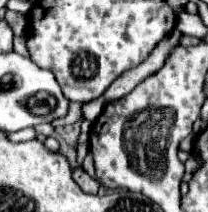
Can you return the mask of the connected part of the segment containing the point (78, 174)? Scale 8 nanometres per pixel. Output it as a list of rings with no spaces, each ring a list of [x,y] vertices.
[[[74,169],[74,181],[76,181],[76,183],[80,185],[80,189],[86,191],[86,193],[98,193],[98,189],[100,189],[98,181],[96,181],[94,177],[90,177],[84,169]]]

